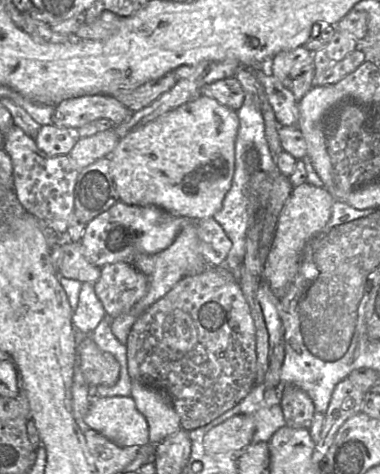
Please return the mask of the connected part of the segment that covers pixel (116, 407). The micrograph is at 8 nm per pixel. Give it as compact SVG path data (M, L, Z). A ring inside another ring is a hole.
M131 396L91 398L85 423L119 446L149 443L149 427Z

